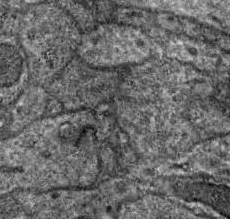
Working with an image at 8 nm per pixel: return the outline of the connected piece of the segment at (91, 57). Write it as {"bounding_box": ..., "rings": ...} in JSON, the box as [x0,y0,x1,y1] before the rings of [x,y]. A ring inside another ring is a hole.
{"bounding_box":[75,21,157,70],"rings":[[[113,21],[99,23],[94,29],[84,32],[75,52],[75,56],[93,68],[116,70],[141,64],[154,55],[157,55],[157,46],[144,30]]]}

